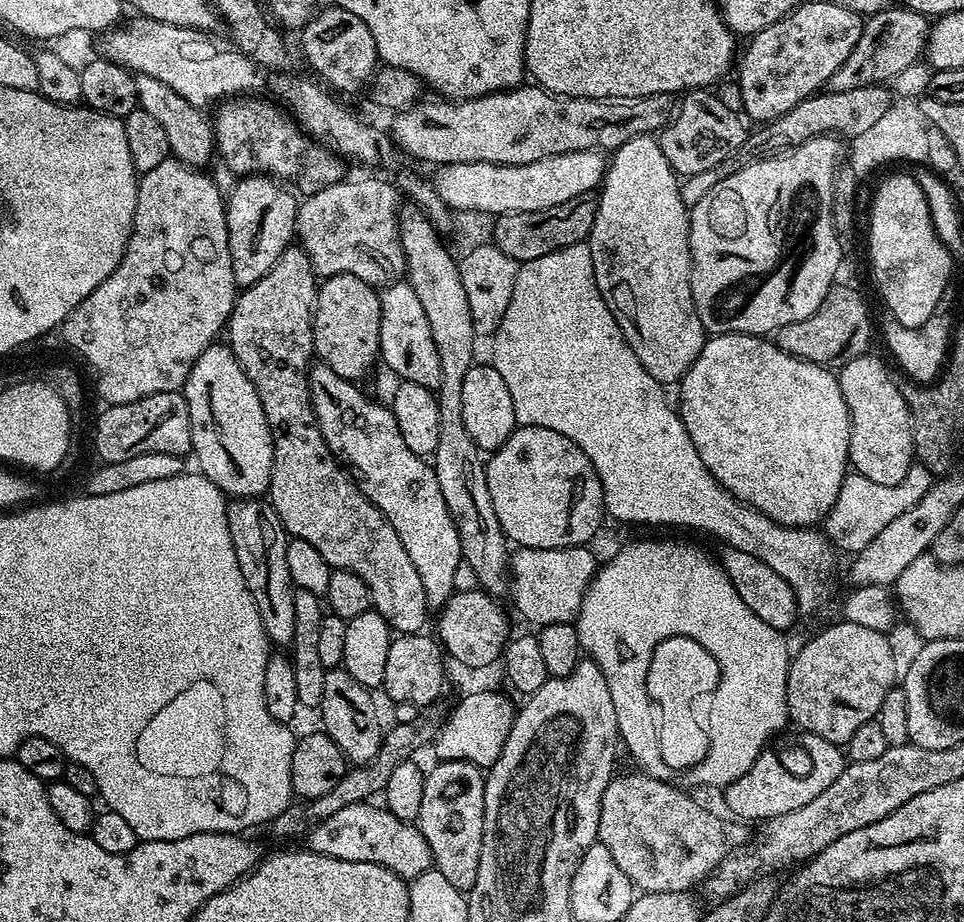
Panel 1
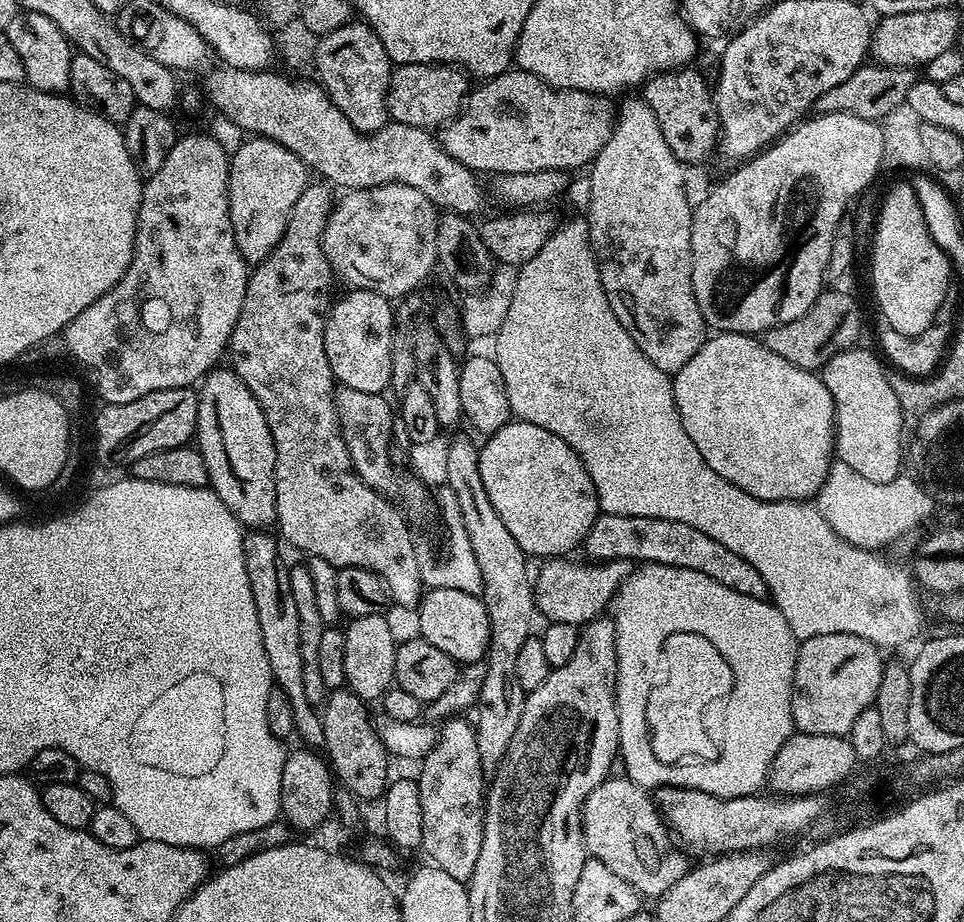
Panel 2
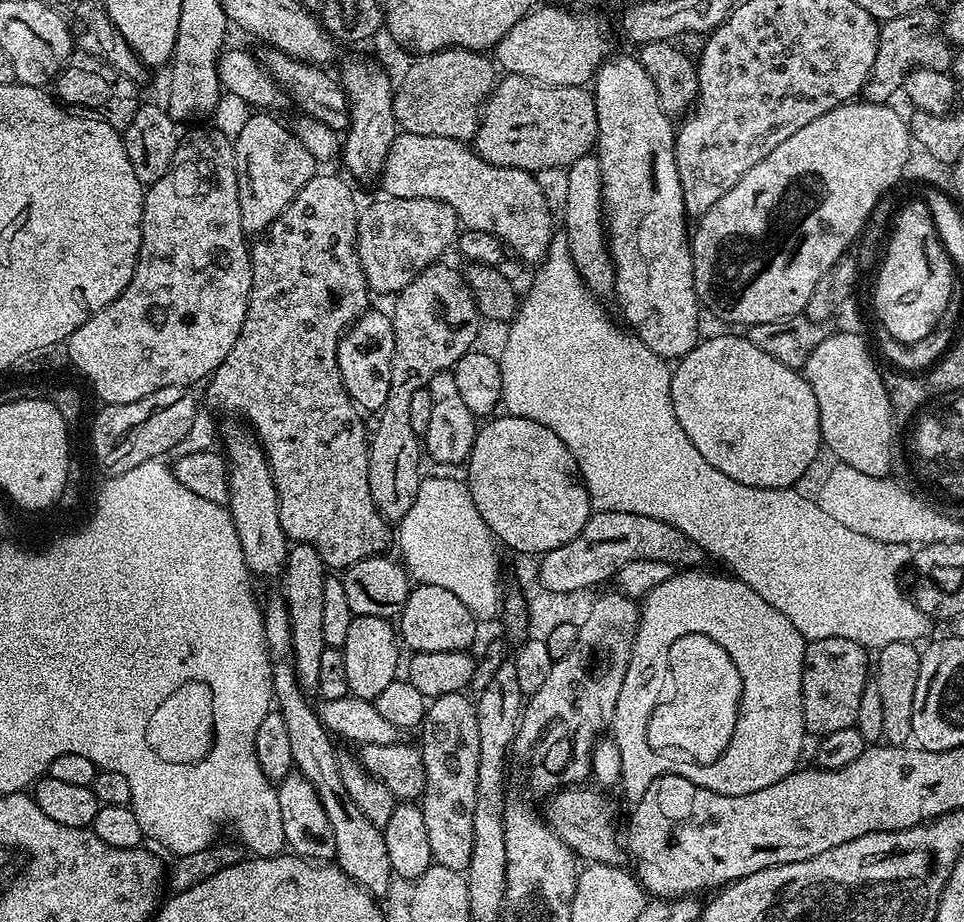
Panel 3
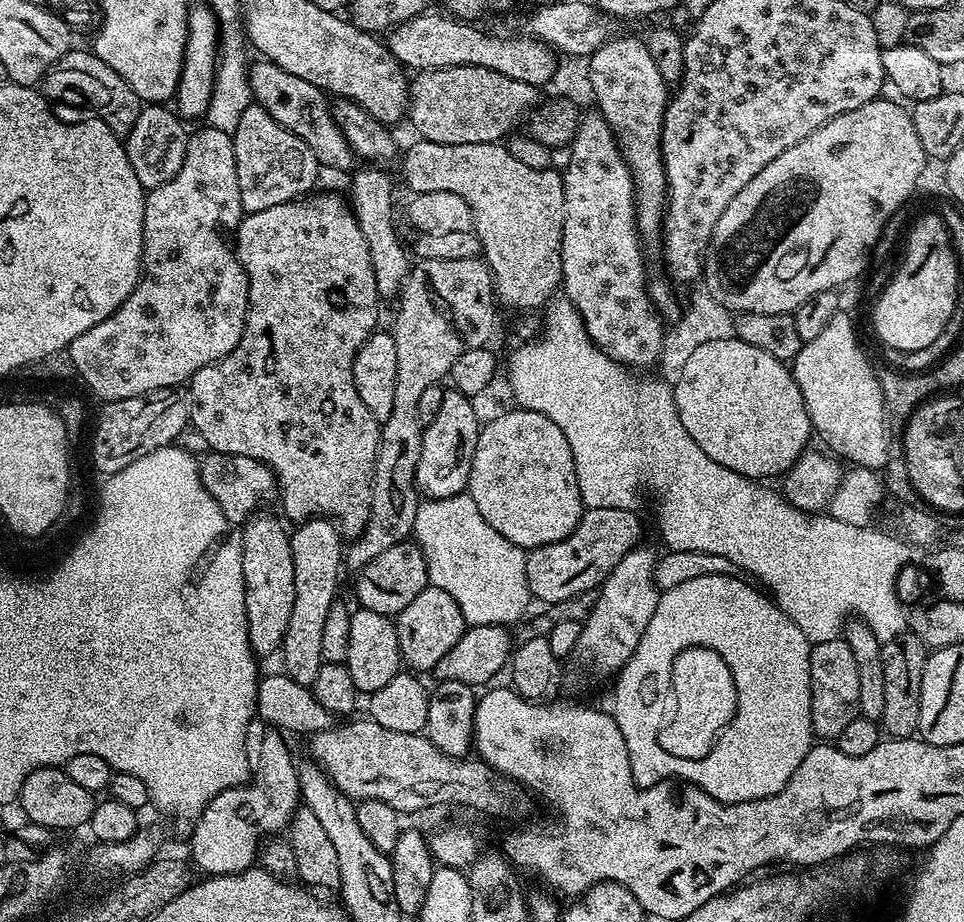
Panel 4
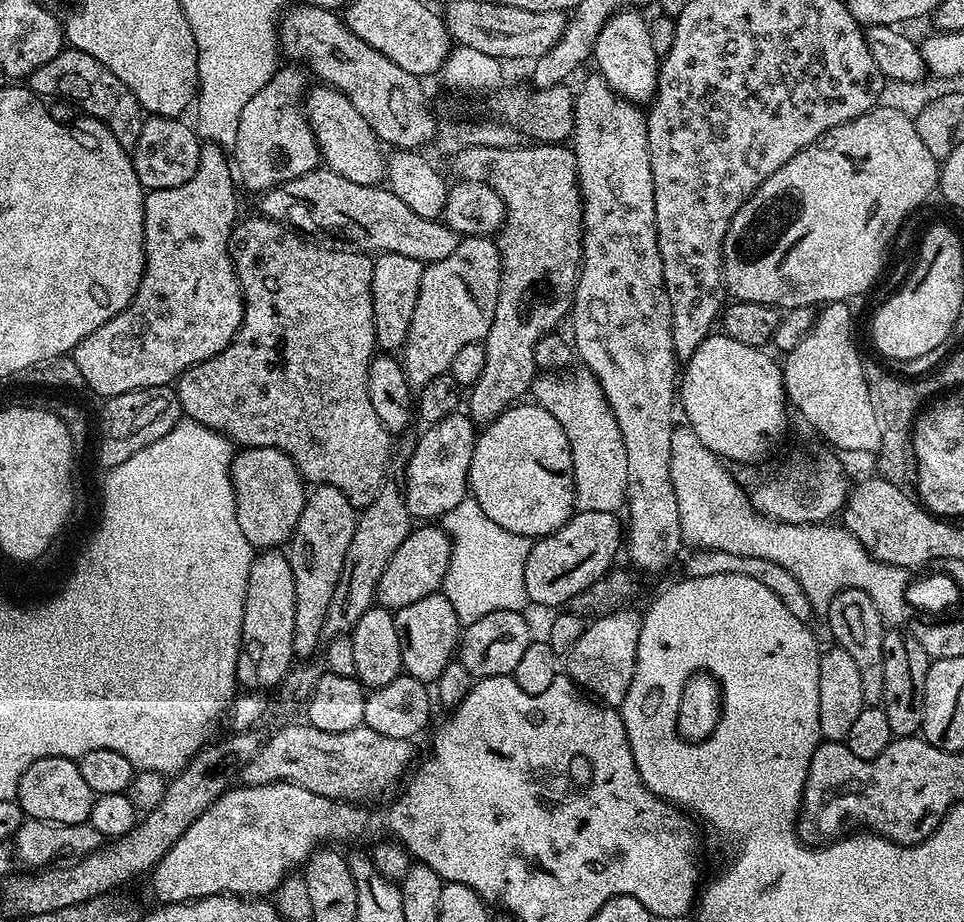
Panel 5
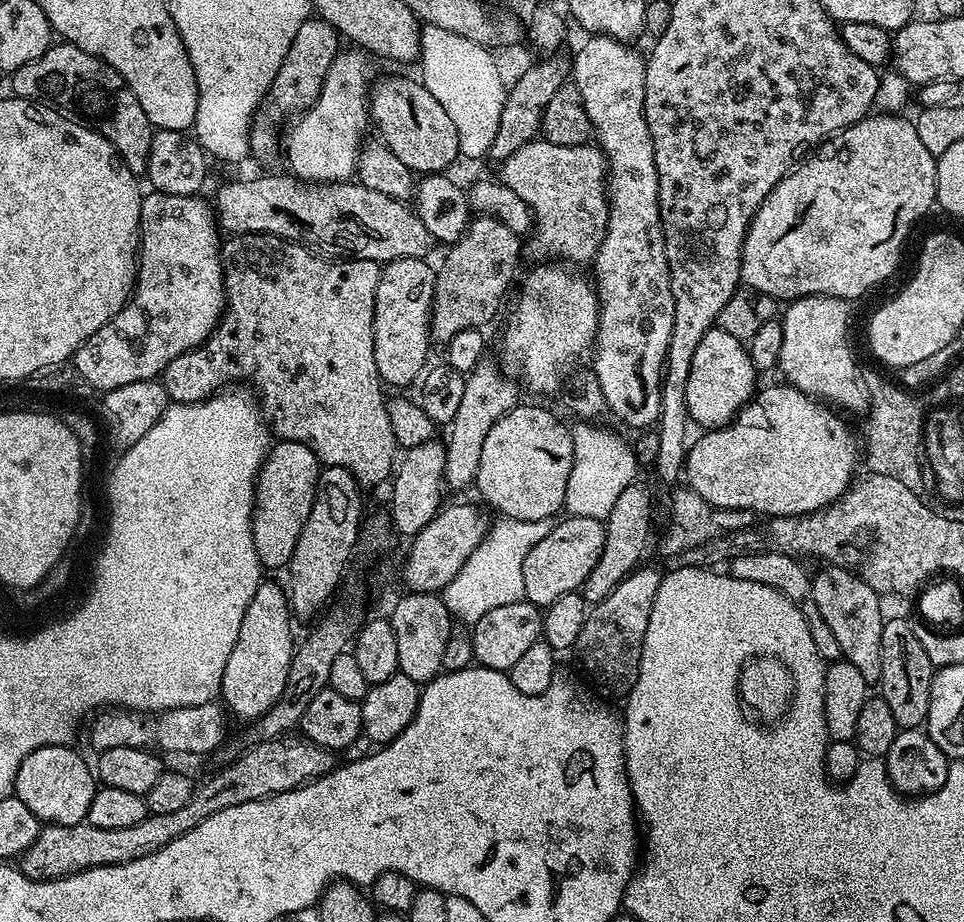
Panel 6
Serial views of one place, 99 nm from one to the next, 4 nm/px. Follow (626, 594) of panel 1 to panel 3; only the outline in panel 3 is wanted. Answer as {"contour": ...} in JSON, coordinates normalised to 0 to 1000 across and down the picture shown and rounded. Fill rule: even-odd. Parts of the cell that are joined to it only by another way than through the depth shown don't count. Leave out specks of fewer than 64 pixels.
{"contour":[[[705,618],[667,648],[664,678],[660,684],[660,695],[654,709],[654,722],[649,727],[649,735],[645,735],[645,748],[639,758],[639,769],[633,791],[634,802],[638,803],[643,819],[642,854],[647,855],[648,861],[656,866],[663,866],[666,861],[670,861],[670,857],[674,857],[674,852],[683,843],[694,839],[712,844],[716,848],[720,848],[732,857],[741,857],[745,861],[754,863],[782,861],[782,857],[803,852],[803,848],[827,836],[828,830],[831,828],[831,825],[829,826],[830,815],[834,811],[834,798],[836,799],[834,775],[832,774],[835,692],[832,688],[828,688],[828,683],[824,683],[824,679],[817,674],[815,666],[803,662],[803,657],[799,657],[799,653],[795,653],[795,649],[782,644],[782,640],[778,640],[778,636],[774,636],[770,630],[755,623],[743,623],[743,675],[737,683],[737,627],[739,624],[740,621],[734,618]],[[712,688],[734,689],[741,694],[746,694],[769,731],[768,769],[760,799],[757,800],[756,808],[753,809],[748,821],[737,830],[711,826],[705,822],[692,824],[694,821],[688,815],[676,812],[674,805],[671,804],[671,785],[683,762],[680,733],[689,735],[694,732],[692,711],[695,709],[695,701]]]}

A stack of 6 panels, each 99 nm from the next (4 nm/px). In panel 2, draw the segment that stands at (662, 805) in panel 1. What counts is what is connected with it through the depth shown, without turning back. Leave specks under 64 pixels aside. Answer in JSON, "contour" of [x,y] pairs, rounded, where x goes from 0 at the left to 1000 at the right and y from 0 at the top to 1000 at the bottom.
{"contour":[[[639,841],[616,852],[608,866],[604,879],[606,921],[613,932],[633,939],[641,952],[654,957],[665,973],[683,974],[714,947],[715,925],[703,918],[673,856]]]}

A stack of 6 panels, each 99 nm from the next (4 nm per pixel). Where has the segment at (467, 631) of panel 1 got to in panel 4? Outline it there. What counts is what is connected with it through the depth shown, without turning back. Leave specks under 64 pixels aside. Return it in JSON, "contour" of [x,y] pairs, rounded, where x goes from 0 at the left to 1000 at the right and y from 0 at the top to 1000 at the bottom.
{"contour":[[[447,636],[440,638],[438,644],[434,644],[434,649],[429,649],[429,653],[425,653],[425,657],[421,657],[421,662],[410,669],[410,674],[418,719],[436,731],[447,730],[483,683],[479,662],[475,662],[475,653],[471,653],[471,649],[463,644],[463,640]]]}

